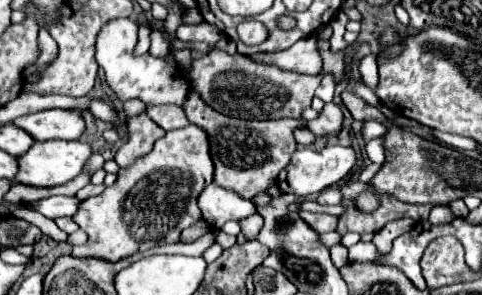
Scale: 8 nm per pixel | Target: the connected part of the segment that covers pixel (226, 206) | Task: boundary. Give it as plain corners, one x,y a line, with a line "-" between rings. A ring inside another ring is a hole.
213,182
203,188
203,192
197,198
197,204
203,214
203,220
217,230
229,220
241,220
255,212
255,206
249,200
231,194
229,190
221,190

